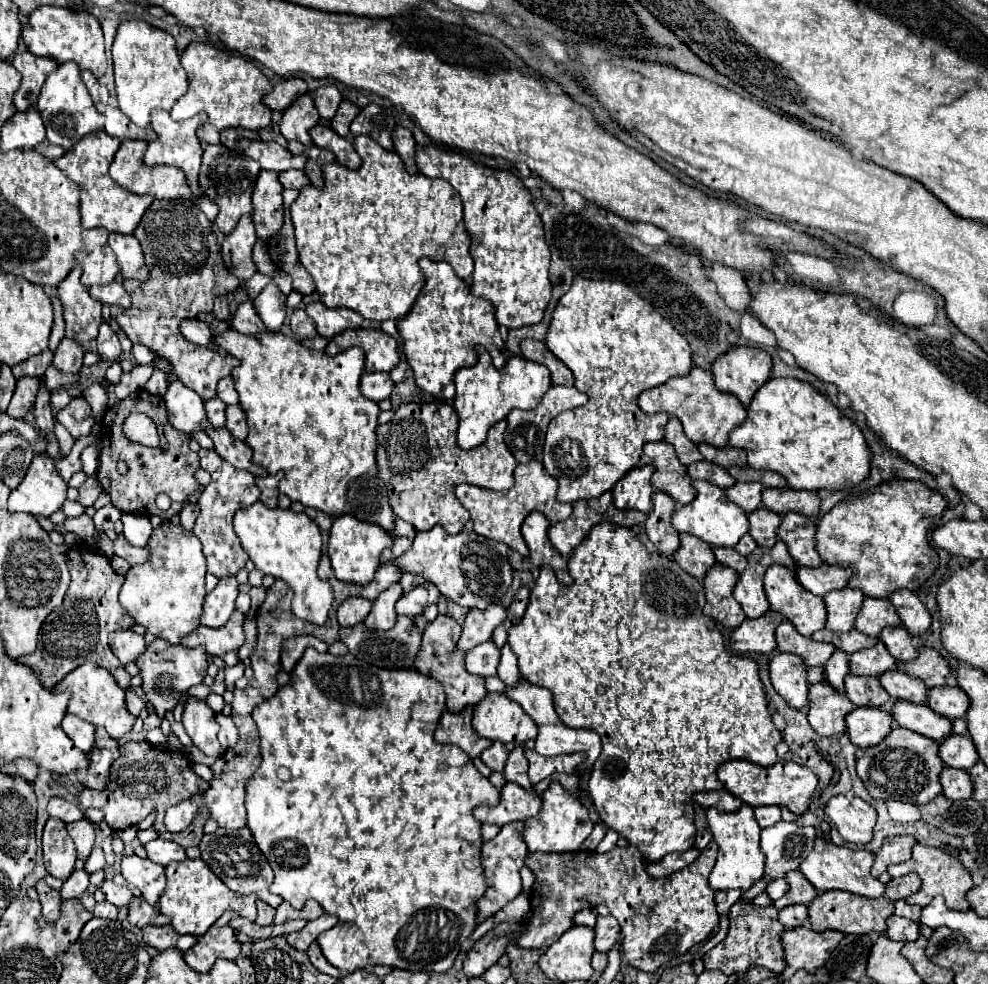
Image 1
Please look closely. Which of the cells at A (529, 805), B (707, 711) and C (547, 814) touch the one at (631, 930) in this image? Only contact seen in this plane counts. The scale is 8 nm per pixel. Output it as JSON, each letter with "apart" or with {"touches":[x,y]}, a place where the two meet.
{"A":"apart","B":{"touches":[638,850]},"C":{"touches":[554,852]}}

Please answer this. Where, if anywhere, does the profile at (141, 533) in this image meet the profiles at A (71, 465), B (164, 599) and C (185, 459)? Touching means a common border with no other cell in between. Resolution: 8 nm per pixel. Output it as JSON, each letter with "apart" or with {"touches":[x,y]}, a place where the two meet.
{"A":"apart","B":{"touches":[150,538]},"C":{"touches":[137,513]}}

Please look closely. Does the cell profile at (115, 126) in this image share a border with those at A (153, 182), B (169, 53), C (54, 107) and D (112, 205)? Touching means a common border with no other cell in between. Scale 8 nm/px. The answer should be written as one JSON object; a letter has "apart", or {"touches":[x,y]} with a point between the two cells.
{"A":{"touches":[134,139]},"B":{"touches":[128,117]},"C":{"touches":[104,117]},"D":{"touches":[111,135]}}

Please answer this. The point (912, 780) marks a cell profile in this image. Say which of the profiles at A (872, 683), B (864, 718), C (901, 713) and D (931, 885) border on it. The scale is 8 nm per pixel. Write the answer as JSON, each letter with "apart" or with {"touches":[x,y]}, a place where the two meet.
{"A":"apart","B":{"touches":[882,738]},"C":{"touches":[917,733]},"D":"apart"}

